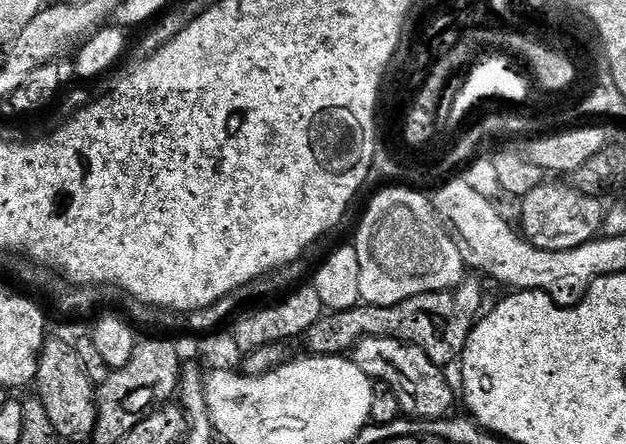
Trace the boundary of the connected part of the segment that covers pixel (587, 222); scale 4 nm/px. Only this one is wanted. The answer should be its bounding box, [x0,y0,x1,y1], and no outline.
[521,181,605,251]

